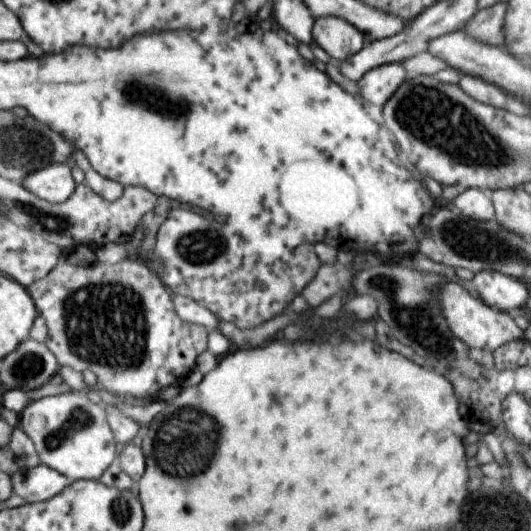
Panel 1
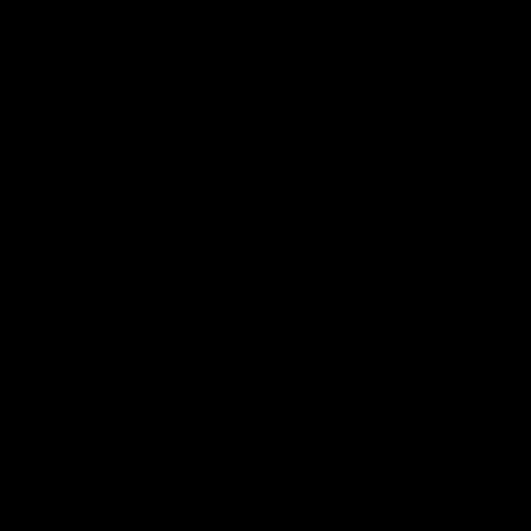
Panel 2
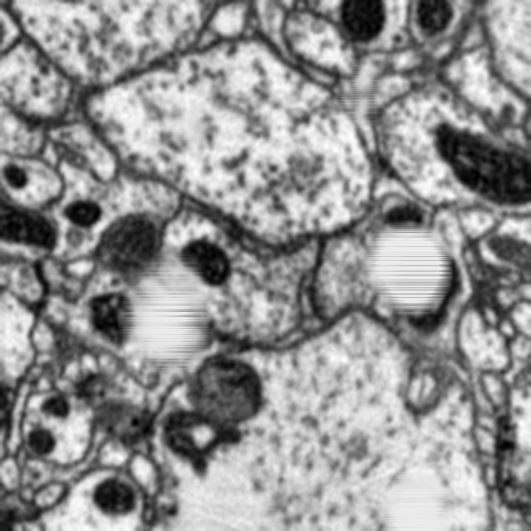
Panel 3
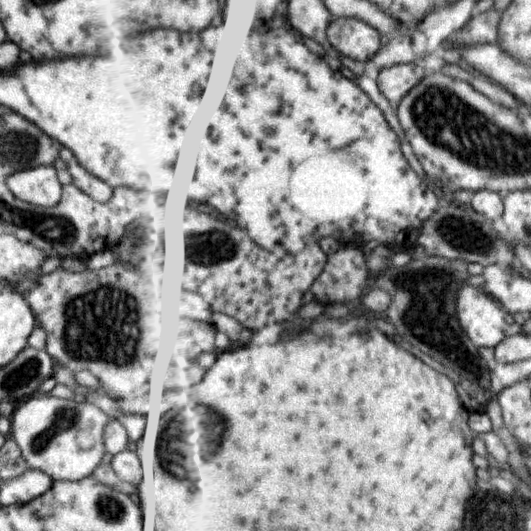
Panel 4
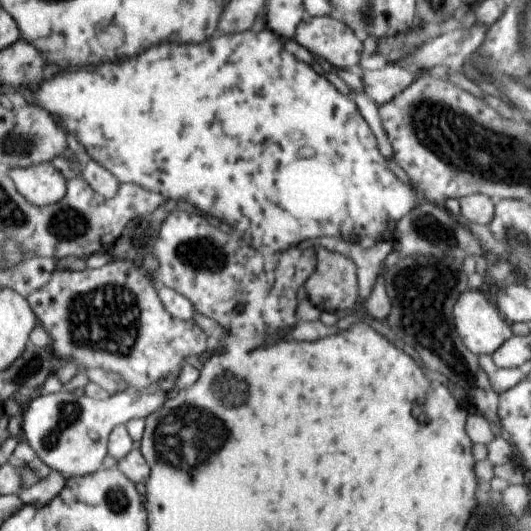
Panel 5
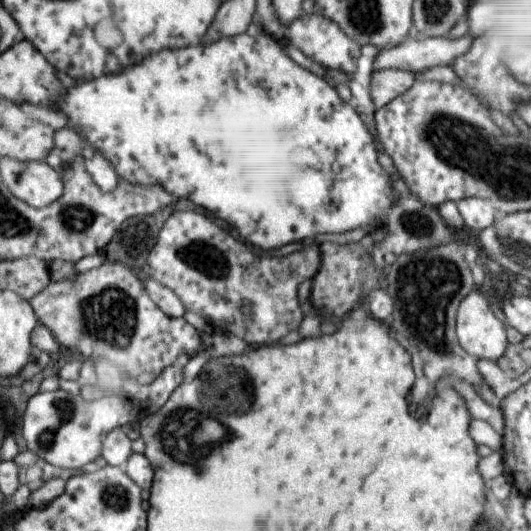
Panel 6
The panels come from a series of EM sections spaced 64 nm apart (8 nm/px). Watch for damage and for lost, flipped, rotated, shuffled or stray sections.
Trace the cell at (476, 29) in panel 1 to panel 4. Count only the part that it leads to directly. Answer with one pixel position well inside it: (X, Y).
(484, 28)

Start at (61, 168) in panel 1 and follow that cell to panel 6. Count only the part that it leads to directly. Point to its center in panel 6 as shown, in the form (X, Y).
(38, 184)

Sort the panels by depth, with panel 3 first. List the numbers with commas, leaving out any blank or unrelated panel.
3, 6, 5, 4, 1

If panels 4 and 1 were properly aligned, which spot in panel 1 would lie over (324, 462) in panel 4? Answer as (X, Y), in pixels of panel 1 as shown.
(314, 465)

